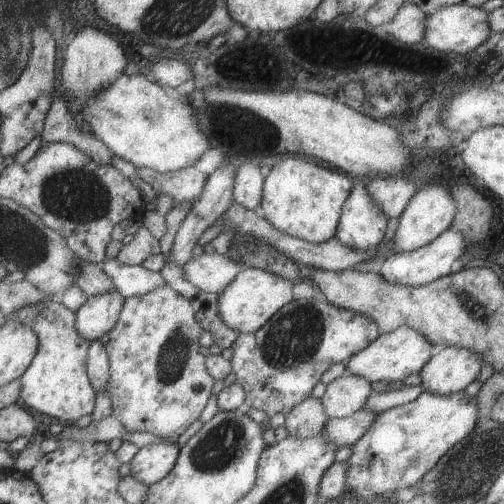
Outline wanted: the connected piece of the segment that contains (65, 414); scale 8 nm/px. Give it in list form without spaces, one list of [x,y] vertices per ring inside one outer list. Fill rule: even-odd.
[[[48,299],[17,311],[14,318],[30,326],[39,339],[38,353],[20,378],[22,391],[19,398],[25,406],[56,418],[63,425],[73,424],[83,416],[91,415],[97,392],[87,374],[90,341],[77,332],[76,312],[63,306],[59,299]]]

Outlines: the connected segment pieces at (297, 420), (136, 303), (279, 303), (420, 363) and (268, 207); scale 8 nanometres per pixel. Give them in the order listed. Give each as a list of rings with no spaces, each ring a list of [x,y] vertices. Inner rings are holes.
[[[311,395],[290,410],[284,426],[290,437],[304,439],[322,433],[328,420],[322,400]]]
[[[165,283],[144,295],[125,299],[119,320],[104,344],[109,357],[109,380],[105,388],[112,399],[112,415],[130,433],[149,432],[176,443],[202,414],[215,384],[205,366],[205,357],[200,354],[199,341],[203,332],[190,300]]]
[[[246,266],[220,295],[218,304],[220,317],[229,328],[239,334],[257,332],[276,312],[294,299],[292,293],[294,286],[294,283],[276,274]]]
[[[400,326],[390,333],[381,334],[364,350],[354,354],[347,364],[347,373],[366,378],[370,383],[383,381],[386,383],[402,382],[409,375],[421,373],[422,368],[432,358],[433,345],[424,334],[408,326]]]
[[[286,154],[263,182],[263,197],[260,211],[262,216],[282,233],[321,243],[334,237],[342,216],[342,206],[354,185],[354,178],[348,173],[330,170]]]

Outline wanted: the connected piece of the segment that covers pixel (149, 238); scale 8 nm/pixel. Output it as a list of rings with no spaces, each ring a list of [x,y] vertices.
[[[140,223],[134,240],[124,245],[117,255],[117,259],[124,265],[142,265],[148,256],[157,255],[162,252],[161,242],[154,238],[148,228]]]

